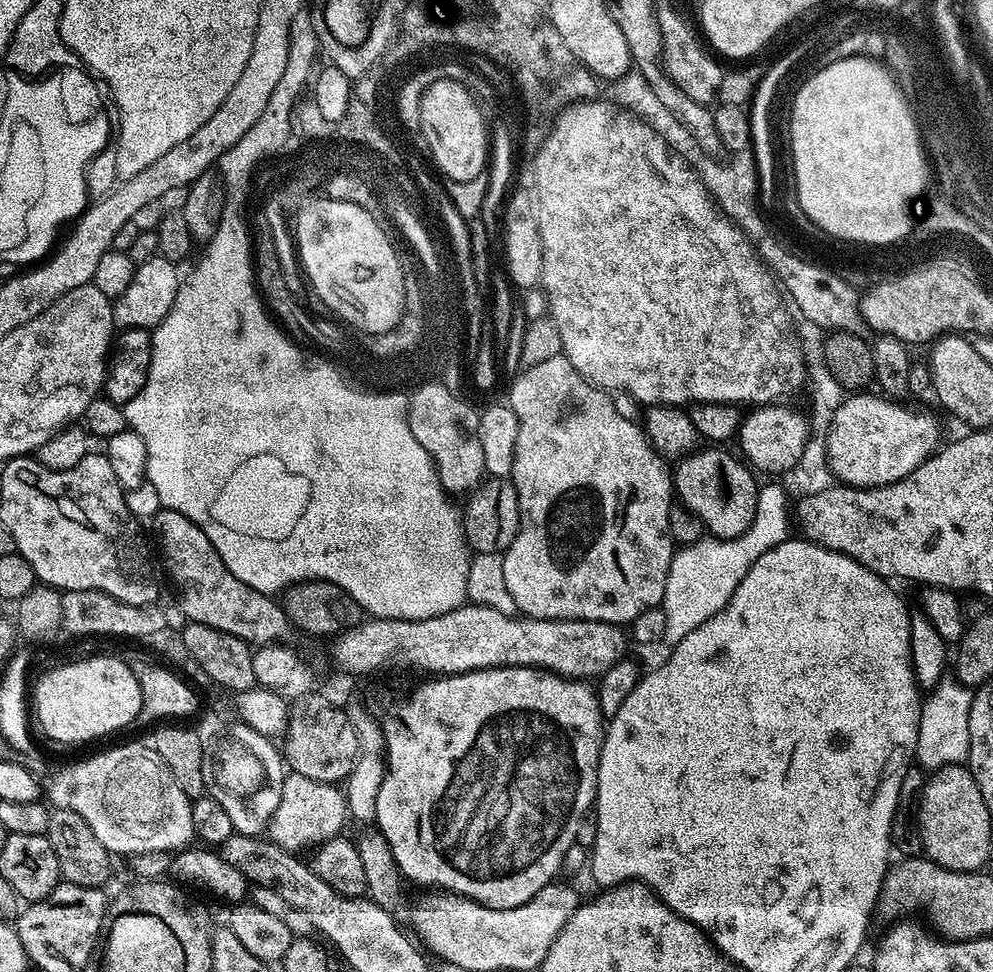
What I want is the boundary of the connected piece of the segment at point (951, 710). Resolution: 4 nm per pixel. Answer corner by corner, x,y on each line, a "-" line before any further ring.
944,678
935,688
923,697
918,722
918,746
915,763
924,770
935,770
950,766
963,765
970,750
970,706
973,689
961,684
956,678

